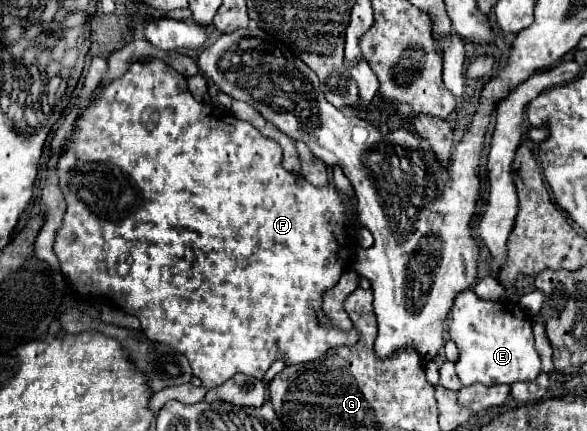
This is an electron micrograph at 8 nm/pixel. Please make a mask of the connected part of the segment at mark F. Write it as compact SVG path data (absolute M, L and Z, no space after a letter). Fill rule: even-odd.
M147 58L145 62L135 62L131 64L129 72L123 74L117 82L111 82L109 86L103 88L101 96L85 110L85 114L81 116L79 120L79 126L75 130L75 140L73 144L69 146L69 150L61 156L59 160L59 168L57 168L57 174L59 174L59 188L65 196L65 202L67 202L67 212L63 216L63 226L57 230L55 234L55 244L53 244L53 252L55 256L59 258L61 262L61 270L63 274L71 280L73 286L73 292L87 298L87 292L93 296L93 298L107 298L111 300L113 304L117 304L121 310L125 310L127 314L131 316L137 316L139 322L141 322L141 330L145 332L145 336L149 340L155 340L155 342L161 342L161 344L169 344L173 346L173 350L179 350L181 354L185 354L193 366L193 374L197 378L203 380L203 386L205 388L215 388L215 386L221 386L223 382L227 382L231 376L235 376L237 372L243 372L243 374L249 374L249 376L255 376L255 378L263 378L263 374L269 370L269 366L275 362L275 360L283 360L285 364L303 364L303 362L311 362L311 360L317 360L321 358L327 350L331 348L337 348L337 346L353 346L357 340L359 340L359 330L353 328L353 330L341 330L337 326L331 324L331 318L323 312L323 294L325 290L333 288L341 274L347 270L349 262L355 258L355 206L351 200L347 200L345 196L341 196L331 184L329 186L323 186L323 188L317 188L313 186L311 182L307 182L301 174L291 174L283 168L281 164L281 146L273 140L273 138L267 138L267 136L261 136L257 132L257 128L253 128L249 122L243 122L243 120L237 120L235 116L231 116L231 112L227 108L219 108L217 104L213 102L197 102L189 90L187 90L187 82L185 82L185 76L181 76L179 72L175 72L169 64L165 64L163 60L157 60L157 58Z

